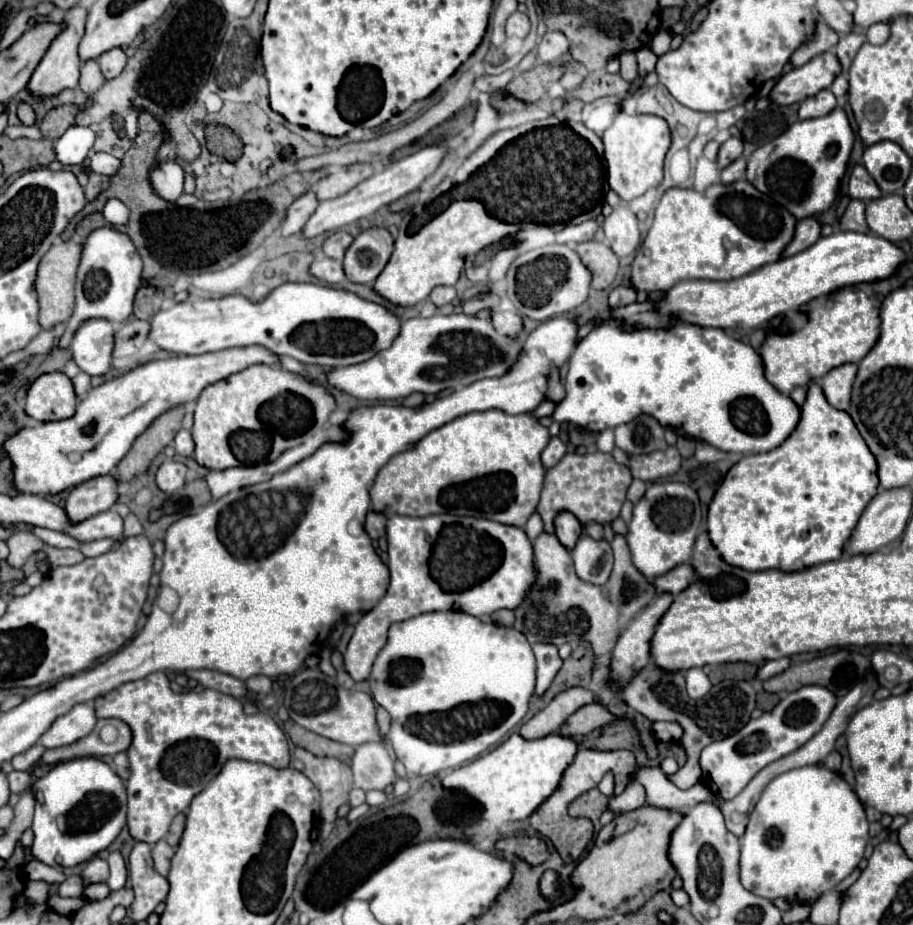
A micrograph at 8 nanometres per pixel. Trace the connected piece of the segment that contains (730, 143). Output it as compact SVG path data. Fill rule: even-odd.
M737 137L727 139L727 141L719 147L717 167L719 167L719 169L725 169L731 161L735 161L737 157L741 157L741 153L743 153L743 143L741 143L741 139L737 139Z

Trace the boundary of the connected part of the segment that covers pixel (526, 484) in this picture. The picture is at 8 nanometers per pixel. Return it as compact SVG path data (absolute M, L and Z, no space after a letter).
M499 409L467 413L461 415L429 435L419 439L411 449L405 449L389 459L389 463L379 471L375 485L369 491L371 507L375 513L397 513L409 517L425 517L433 513L453 513L453 515L473 515L493 519L505 525L523 527L529 515L539 503L539 493L545 477L541 465L541 451L549 443L547 427L539 425L529 413L507 415Z

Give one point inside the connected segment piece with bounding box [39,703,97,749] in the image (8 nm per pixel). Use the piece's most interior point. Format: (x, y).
(68, 728)

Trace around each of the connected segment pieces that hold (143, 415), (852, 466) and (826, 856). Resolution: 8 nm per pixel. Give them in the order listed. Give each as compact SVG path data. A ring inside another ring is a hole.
M235 347L195 357L169 357L139 365L111 381L91 387L85 399L77 403L77 413L69 419L21 427L3 441L3 451L13 463L13 487L19 493L57 495L77 487L93 477L111 475L117 463L127 455L133 441L165 411L183 407L182 426L194 423L197 395L211 383L225 379L249 365L277 365L277 355L265 347Z
M811 385L809 393L807 393L807 401L801 407L801 419L799 419L795 431L787 437L787 441L783 445L779 445L777 449L773 449L773 451L743 457L725 475L721 487L715 491L715 497L713 497L711 505L709 505L709 539L711 539L713 547L719 551L721 559L727 561L733 567L741 567L745 571L765 571L765 569L779 569L779 571L785 571L785 573L803 571L803 569L809 569L813 565L839 559L843 555L843 547L849 541L849 537L851 537L851 533L853 533L853 529L855 529L855 525L857 525L863 509L867 507L867 503L871 501L871 497L877 493L877 485L879 485L879 479L877 479L875 457L869 451L869 447L865 445L865 441L861 439L861 435L859 435L853 419L845 411L833 409L827 403L827 399L825 399L825 395L823 395L823 391L821 391L819 385Z
M819 765L791 769L771 779L749 817L749 825L741 839L741 883L747 891L771 901L783 897L789 903L813 903L859 865L867 841L869 821L863 805L837 773Z

